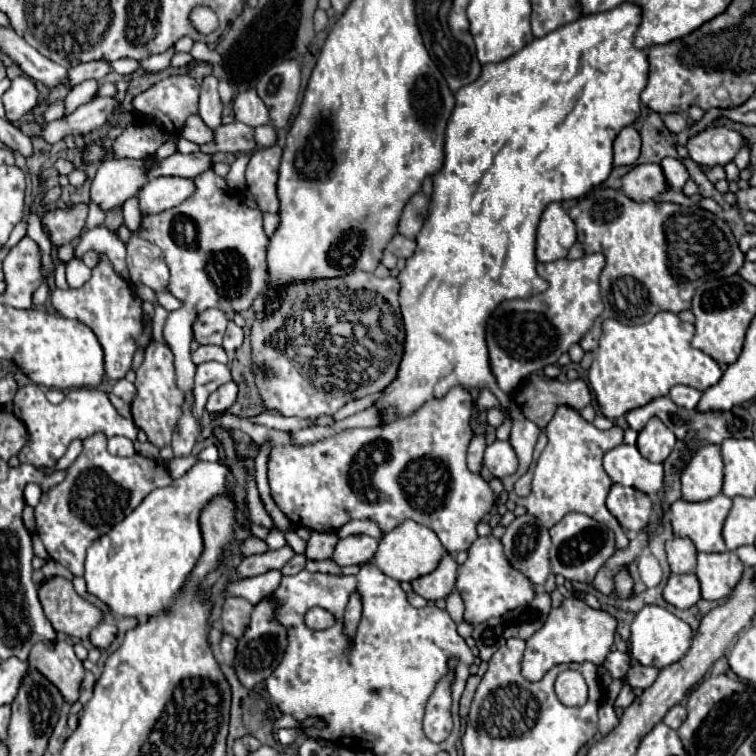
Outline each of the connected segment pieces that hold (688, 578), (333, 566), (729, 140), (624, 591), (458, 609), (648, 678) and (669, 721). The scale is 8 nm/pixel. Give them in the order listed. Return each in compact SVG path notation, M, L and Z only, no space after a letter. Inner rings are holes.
M672 574L664 586L662 596L668 604L686 610L700 600L700 584L694 574Z
M332 559L313 561L307 560L306 570L308 572L326 572L334 575L355 575L359 572L359 566L340 567Z
M712 126L698 134L694 134L686 142L686 150L690 158L702 168L708 170L712 166L726 166L734 160L738 150L742 148L742 136L734 130Z
M622 568L616 576L616 590L618 590L620 598L628 598L632 594L632 578L626 568Z
M453 592L446 598L446 610L457 625L463 621L464 602L460 594Z
M632 664L628 674L626 674L626 682L632 686L632 688L640 688L640 690L646 690L654 684L658 676L658 670L656 668L650 668L650 666L642 666L642 664Z
M678 704L678 706L674 706L674 708L668 710L668 714L664 716L662 722L664 722L666 726L670 726L672 730L676 730L676 728L680 728L680 724L684 722L684 718L686 718L686 708Z

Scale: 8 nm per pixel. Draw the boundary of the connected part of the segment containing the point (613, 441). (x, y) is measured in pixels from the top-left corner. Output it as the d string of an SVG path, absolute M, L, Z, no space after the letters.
M560 406L554 414L554 418L546 426L548 434L548 444L542 450L536 468L534 468L534 482L532 482L532 492L526 498L518 498L514 494L514 484L512 476L506 476L504 488L510 494L510 500L516 504L526 506L526 510L540 518L548 528L554 526L554 522L560 522L562 516L568 512L582 512L592 516L594 520L602 522L604 526L612 528L616 532L616 548L626 548L628 538L624 536L618 520L608 512L604 500L608 496L608 490L612 486L612 480L602 468L602 456L622 444L622 428L614 426L610 430L598 430L592 422L586 422L574 408L570 406Z

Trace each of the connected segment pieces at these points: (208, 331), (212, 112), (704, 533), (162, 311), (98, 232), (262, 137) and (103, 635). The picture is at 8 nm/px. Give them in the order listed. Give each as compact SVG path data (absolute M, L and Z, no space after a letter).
M204 310L198 314L192 334L198 344L222 344L228 318L222 310Z
M206 76L204 82L202 82L200 112L198 114L210 128L218 128L220 126L222 102L220 102L220 96L218 96L218 80L214 76Z
M724 494L706 502L684 502L682 498L670 506L674 536L690 538L698 552L726 552L722 526L732 500Z
M162 306L155 307L155 313L152 320L152 339L167 345L163 337L163 327L168 316L168 311Z
M98 226L94 230L84 232L82 240L76 248L76 258L82 258L82 254L88 250L104 252L110 258L114 272L120 278L124 278L126 282L130 282L130 274L128 274L128 266L126 266L126 246L118 240L116 232L110 232L104 226Z
M272 124L258 126L254 136L256 136L256 144L258 144L258 146L262 146L262 148L276 144L276 138L278 138L278 134L276 134L276 128L274 128Z
M100 622L96 628L92 628L88 640L96 648L106 648L114 640L114 636L116 636L116 626L110 626L106 622Z

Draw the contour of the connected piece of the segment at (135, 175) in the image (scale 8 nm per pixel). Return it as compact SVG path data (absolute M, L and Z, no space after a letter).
M114 158L102 162L90 184L90 200L102 210L112 210L136 196L136 192L146 184L144 172L140 172L142 162L144 160Z

